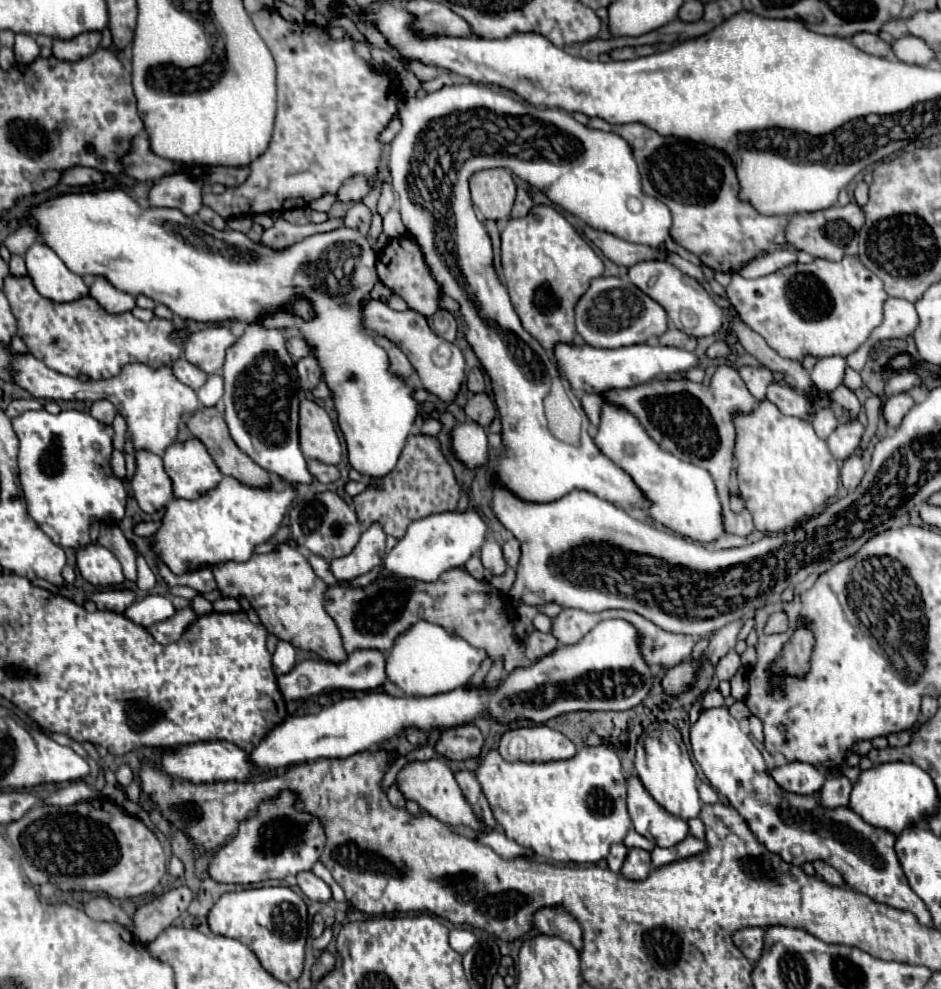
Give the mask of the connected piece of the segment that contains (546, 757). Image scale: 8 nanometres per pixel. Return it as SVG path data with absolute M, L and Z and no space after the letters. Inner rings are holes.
M547 725L535 727L521 727L507 731L501 737L499 753L505 761L527 761L527 763L545 763L545 761L559 761L571 759L577 753L573 741L569 741L563 733L549 729ZM509 745L523 745L525 749L521 755L511 755Z

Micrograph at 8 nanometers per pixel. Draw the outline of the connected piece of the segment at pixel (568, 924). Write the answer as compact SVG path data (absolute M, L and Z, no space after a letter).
M561 905L537 909L535 915L533 915L533 925L541 933L557 935L557 937L569 941L579 951L583 947L583 943L581 943L581 927L579 927L577 919L573 919L573 915L569 911L565 911L565 907L561 907Z

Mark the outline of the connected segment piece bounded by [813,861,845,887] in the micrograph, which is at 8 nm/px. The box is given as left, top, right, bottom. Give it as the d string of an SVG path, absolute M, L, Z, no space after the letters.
M815 861L813 867L815 867L817 875L819 875L823 881L827 881L829 885L833 885L833 887L845 887L845 879L841 877L841 873L837 873L837 871L835 871L831 865L827 865L825 861Z

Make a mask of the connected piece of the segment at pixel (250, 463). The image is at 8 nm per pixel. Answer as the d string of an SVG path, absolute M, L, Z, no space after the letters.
M209 407L209 409L197 409L197 411L191 415L191 419L187 421L187 429L189 429L197 439L201 439L201 443L207 447L207 451L211 453L211 457L215 459L215 463L217 463L217 467L219 467L219 471L221 471L223 475L231 475L231 477L235 477L235 479L239 479L241 483L251 485L251 487L267 487L267 485L271 485L269 473L267 473L265 469L261 469L249 455L245 455L245 453L235 445L235 441L233 441L231 435L229 435L229 429L227 429L227 425L225 425L225 421L223 421L223 415L221 415L217 409L213 409L213 407Z

